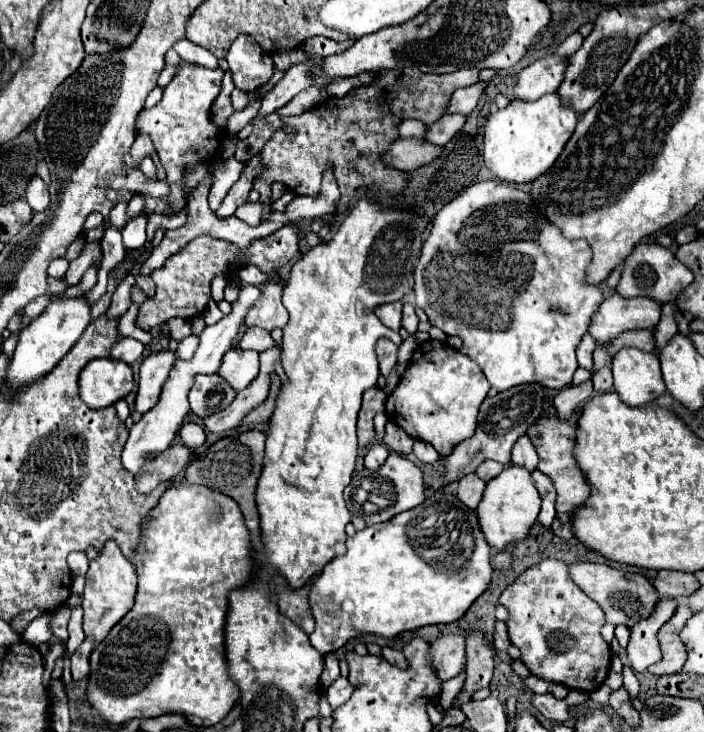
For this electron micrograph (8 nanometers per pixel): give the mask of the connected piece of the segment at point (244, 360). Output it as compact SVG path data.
M232 349L224 355L224 361L218 369L218 373L230 381L230 385L236 391L242 391L244 387L250 385L250 381L258 373L258 351L242 351L242 349Z

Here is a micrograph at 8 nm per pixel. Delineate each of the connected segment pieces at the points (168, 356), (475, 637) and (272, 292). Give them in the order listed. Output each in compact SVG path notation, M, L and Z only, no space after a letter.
M162 351L142 361L138 395L136 395L138 413L148 413L158 403L160 391L168 379L168 371L172 369L174 361L176 361L176 353L172 351Z
M472 631L466 637L466 653L468 653L468 665L464 671L466 683L458 697L454 699L456 707L468 703L478 689L488 687L494 673L494 653L484 631Z
M270 283L262 289L260 303L256 303L252 311L248 311L244 329L260 327L264 331L272 331L272 329L284 329L286 323L288 323L288 311L282 305L282 287L278 283Z

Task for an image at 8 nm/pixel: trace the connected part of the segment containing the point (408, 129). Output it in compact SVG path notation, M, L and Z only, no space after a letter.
M404 120L403 123L399 125L399 135L400 137L416 137L424 139L426 136L426 127L425 124L418 120Z

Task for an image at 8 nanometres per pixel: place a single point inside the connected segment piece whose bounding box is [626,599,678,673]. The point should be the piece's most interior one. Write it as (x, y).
(643, 648)

